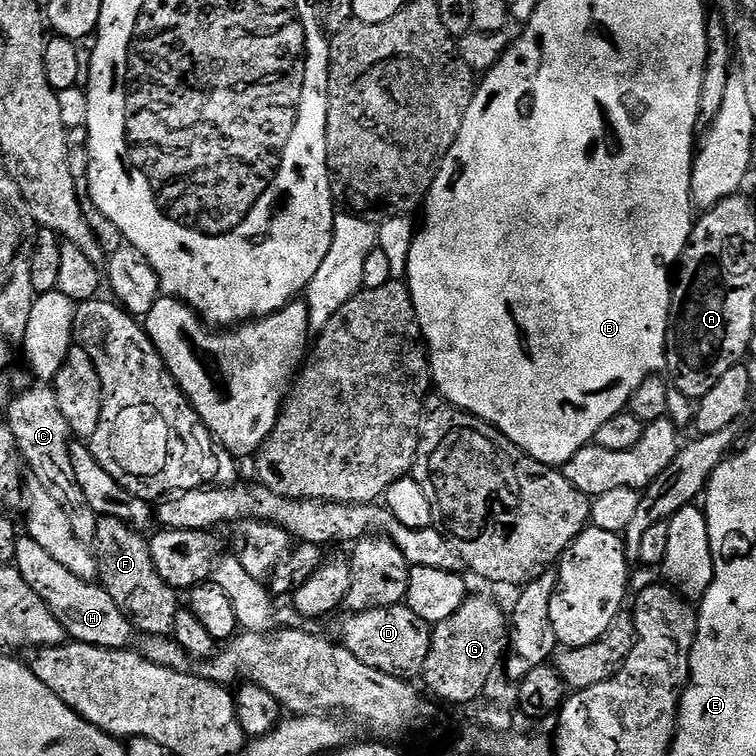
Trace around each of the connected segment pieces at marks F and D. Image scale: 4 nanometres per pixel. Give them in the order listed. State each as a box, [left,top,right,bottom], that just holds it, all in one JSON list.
[[94,518,182,636],[339,603,433,682]]

